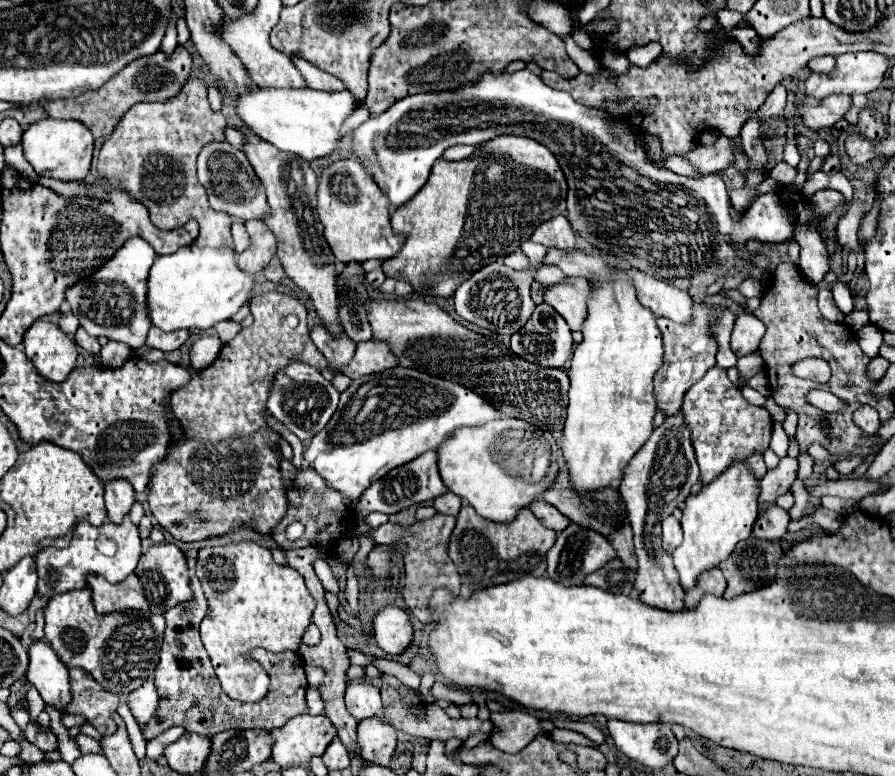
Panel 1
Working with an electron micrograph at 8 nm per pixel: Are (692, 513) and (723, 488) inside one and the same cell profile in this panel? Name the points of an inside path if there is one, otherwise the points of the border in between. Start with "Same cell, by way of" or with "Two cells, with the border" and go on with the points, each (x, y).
Same cell, by way of (706, 500)

